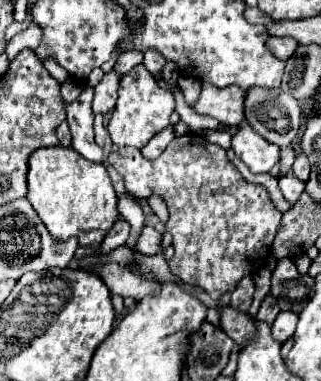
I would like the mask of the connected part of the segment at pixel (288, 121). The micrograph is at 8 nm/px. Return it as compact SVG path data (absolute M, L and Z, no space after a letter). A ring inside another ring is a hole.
M251 88L245 96L245 118L265 140L269 140L269 142L273 142L281 148L281 158L279 158L281 172L279 172L279 176L287 174L287 170L295 162L295 152L293 152L291 142L293 142L293 138L297 136L297 130L299 130L299 120L301 120L299 102L295 98L291 98L289 94L283 94L281 90Z

